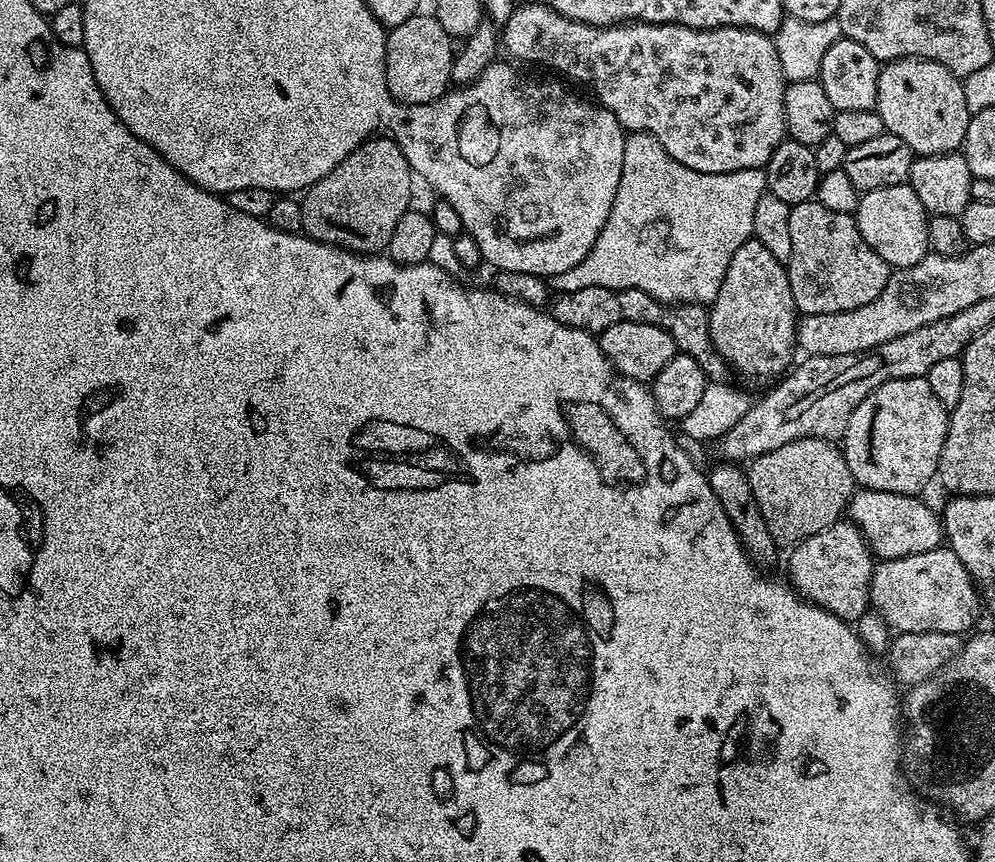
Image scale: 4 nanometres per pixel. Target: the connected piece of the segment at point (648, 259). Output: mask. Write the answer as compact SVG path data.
M633 132L625 139L622 158L622 180L618 194L602 234L594 242L590 254L570 270L551 277L557 293L582 290L586 286L607 288L641 288L655 300L666 304L711 305L726 278L730 258L742 242L753 239L754 209L768 183L763 168L734 170L726 174L706 174L679 164L648 132Z

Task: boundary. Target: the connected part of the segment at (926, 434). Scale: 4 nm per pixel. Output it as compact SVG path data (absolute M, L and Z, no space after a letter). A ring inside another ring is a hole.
M925 377L891 380L875 388L850 414L842 435L842 451L846 458L846 466L850 466L853 481L860 488L870 490L919 493L919 488L926 487L931 480L933 483L936 476L942 446L946 442L949 415L949 409L944 408L938 398L934 398L934 390L930 390L930 382Z

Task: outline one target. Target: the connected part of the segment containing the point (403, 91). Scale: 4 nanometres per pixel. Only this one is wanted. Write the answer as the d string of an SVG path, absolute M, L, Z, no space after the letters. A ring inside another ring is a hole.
M417 14L406 18L397 28L386 36L384 69L388 94L393 101L405 104L429 104L449 91L452 79L452 57L454 55L453 37L442 30L435 15Z

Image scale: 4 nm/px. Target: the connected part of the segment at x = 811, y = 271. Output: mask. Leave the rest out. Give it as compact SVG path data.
M815 198L790 207L790 258L786 267L797 313L805 316L858 310L882 294L890 275L890 265L862 238L855 215L826 210Z

